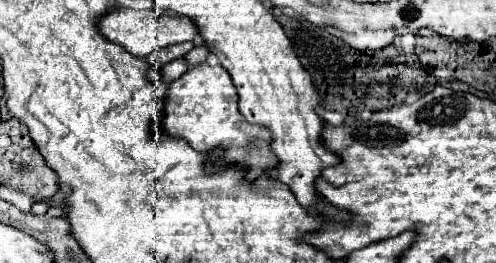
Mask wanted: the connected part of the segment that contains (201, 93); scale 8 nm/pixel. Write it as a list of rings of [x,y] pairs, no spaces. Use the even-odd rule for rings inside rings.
[[[207,62],[189,68],[181,78],[169,84],[165,116],[161,118],[161,130],[171,136],[183,136],[195,150],[211,152],[213,146],[225,146],[223,162],[241,162],[249,166],[249,178],[257,178],[265,170],[275,168],[275,156],[269,150],[269,132],[261,126],[245,122],[237,108],[237,92],[229,72],[223,66],[209,66]]]

